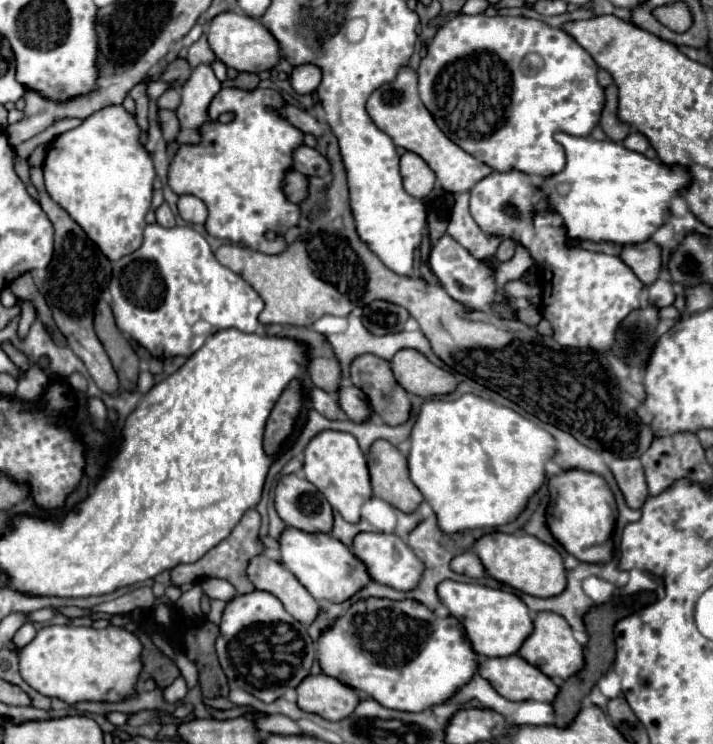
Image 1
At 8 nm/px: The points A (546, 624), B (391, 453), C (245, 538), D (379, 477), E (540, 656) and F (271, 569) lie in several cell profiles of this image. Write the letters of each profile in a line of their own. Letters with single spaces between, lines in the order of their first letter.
A E
B D
C
F

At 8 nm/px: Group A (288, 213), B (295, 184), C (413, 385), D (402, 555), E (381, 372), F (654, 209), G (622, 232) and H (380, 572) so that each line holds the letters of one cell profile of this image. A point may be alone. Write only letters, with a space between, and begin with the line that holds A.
A
B
C
D H
E
F G

